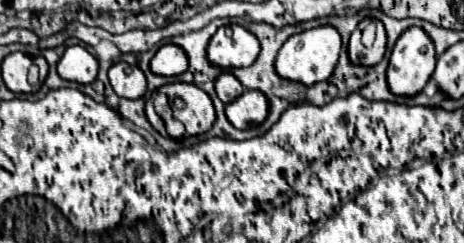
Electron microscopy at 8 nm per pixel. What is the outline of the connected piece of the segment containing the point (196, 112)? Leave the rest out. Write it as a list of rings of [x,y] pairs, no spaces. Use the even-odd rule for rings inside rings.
[[[174,82],[174,84],[162,86],[160,92],[164,92],[170,98],[180,96],[186,102],[186,106],[182,110],[174,110],[174,116],[186,126],[186,132],[190,136],[210,130],[210,126],[216,120],[216,112],[214,112],[212,100],[208,98],[208,94],[204,90],[200,90],[196,84]]]

